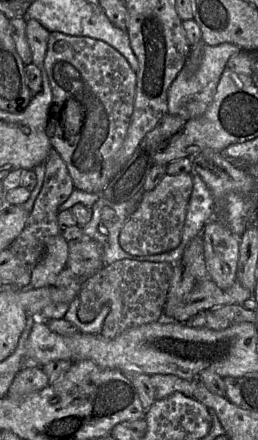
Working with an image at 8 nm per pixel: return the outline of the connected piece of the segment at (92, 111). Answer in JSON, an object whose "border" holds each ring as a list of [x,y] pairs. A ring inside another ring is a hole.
{"border":[[[61,32],[50,33],[44,67],[52,89],[48,122],[51,116],[56,118],[56,131],[53,136],[49,137],[52,148],[60,154],[66,163],[75,189],[101,194],[120,171],[120,166],[116,163],[116,155],[123,145],[134,112],[137,73],[120,52],[104,41],[91,37],[67,35]],[[69,99],[77,100],[84,108],[82,129],[74,136],[66,136],[59,122],[61,110]]]}

